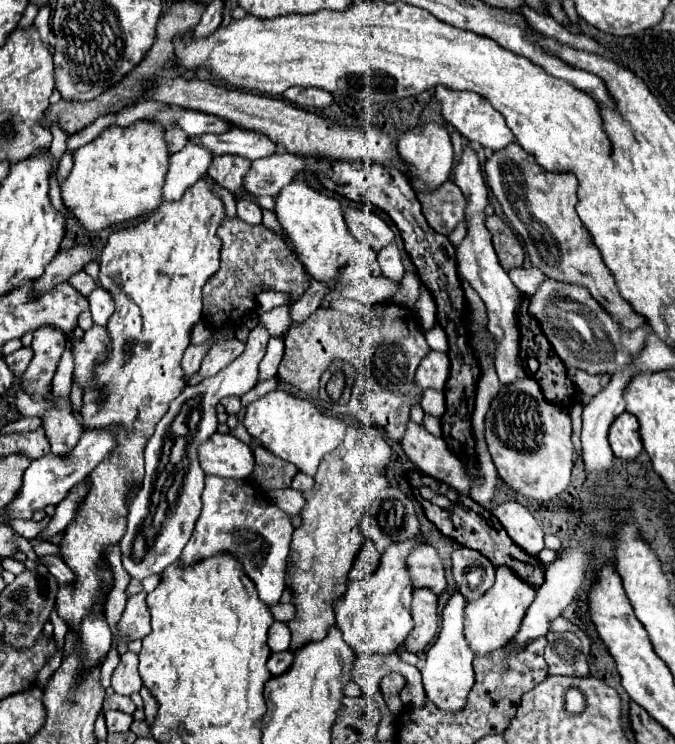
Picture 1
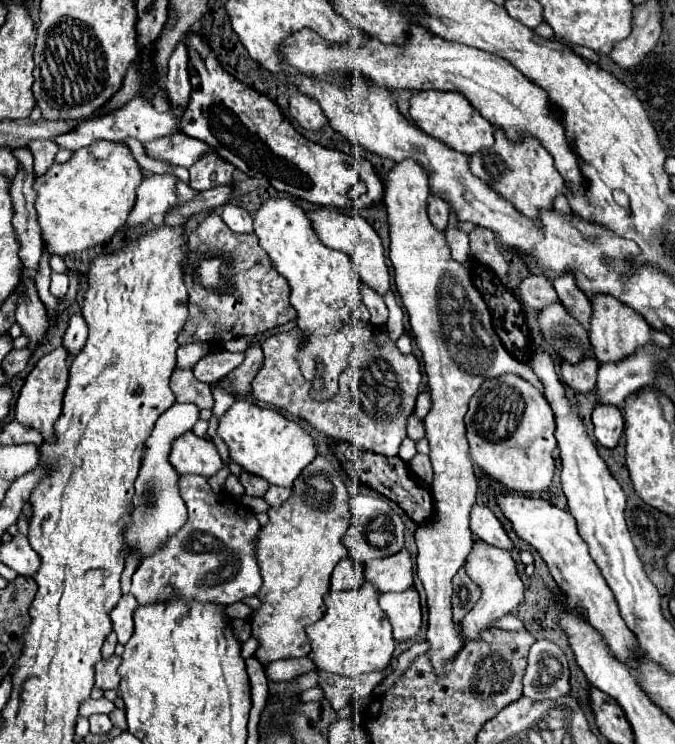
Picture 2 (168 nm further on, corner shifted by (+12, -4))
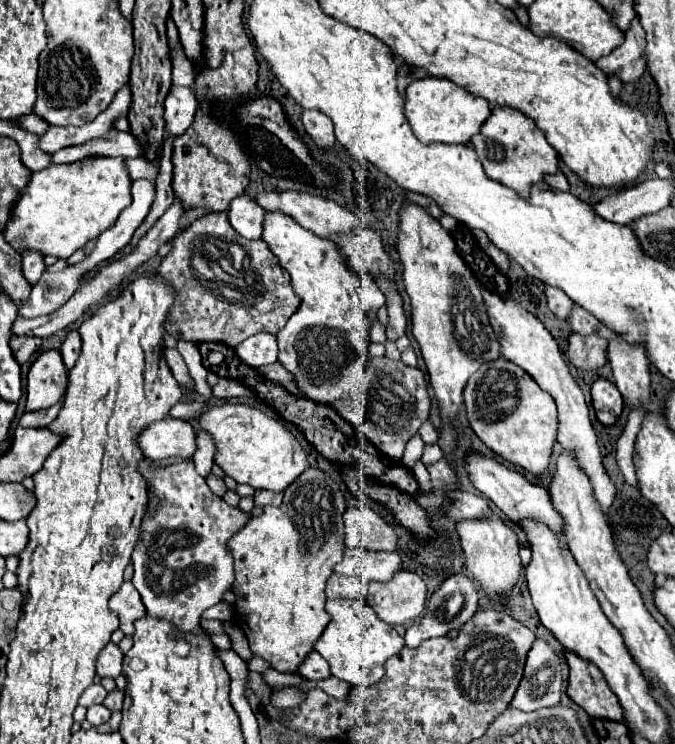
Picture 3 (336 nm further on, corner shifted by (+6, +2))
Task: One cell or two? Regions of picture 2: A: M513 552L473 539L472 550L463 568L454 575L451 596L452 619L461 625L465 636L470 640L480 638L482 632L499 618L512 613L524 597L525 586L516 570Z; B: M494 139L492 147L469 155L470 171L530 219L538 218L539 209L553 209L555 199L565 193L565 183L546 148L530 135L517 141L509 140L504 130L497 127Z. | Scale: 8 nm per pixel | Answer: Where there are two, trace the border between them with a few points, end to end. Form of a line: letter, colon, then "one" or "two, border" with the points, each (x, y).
A: two, border (463, 566), (465, 573), (479, 588), (480, 594), (475, 604), (461, 619), (461, 624)
B: one

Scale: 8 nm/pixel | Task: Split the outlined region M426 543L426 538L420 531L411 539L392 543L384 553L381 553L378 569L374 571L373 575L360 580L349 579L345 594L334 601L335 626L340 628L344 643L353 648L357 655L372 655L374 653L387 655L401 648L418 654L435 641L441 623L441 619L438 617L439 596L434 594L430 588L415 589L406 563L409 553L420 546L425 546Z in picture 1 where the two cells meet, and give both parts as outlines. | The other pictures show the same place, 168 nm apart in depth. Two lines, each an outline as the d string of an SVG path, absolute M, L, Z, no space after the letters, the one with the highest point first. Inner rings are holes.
M420 531L411 539L392 543L381 553L378 569L373 575L360 580L349 579L345 594L334 601L335 626L340 628L344 643L357 655L387 655L403 647L404 640L414 629L411 607L415 585L409 576L406 559L409 553L426 543Z
M430 588L415 589L411 607L414 629L404 640L404 650L418 654L435 641L441 623L438 599L439 596Z

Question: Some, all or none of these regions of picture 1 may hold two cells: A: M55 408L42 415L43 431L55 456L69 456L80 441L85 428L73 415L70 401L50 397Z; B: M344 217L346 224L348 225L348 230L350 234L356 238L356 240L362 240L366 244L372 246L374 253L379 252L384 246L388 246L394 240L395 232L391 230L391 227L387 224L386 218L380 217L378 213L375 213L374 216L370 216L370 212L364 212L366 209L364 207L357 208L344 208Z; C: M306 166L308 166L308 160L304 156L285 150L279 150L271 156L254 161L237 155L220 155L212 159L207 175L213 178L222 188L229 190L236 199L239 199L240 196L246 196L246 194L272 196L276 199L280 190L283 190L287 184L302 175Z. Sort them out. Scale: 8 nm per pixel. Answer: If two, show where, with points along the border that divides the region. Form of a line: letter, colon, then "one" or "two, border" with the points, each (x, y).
A: one
B: one
C: two, border (252, 161), (248, 171), (243, 176), (243, 185), (251, 193)

